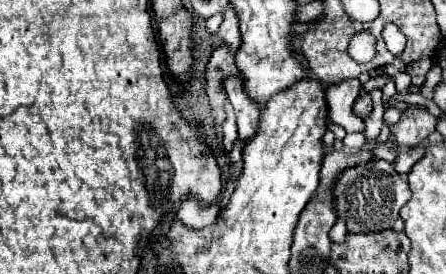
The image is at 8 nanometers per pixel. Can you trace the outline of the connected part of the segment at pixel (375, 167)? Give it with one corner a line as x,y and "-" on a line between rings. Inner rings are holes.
366,162
364,166
346,170
334,188
338,218
346,220
348,232
374,232
382,228
392,228
400,218
400,208
410,200
408,184
400,178
390,162

